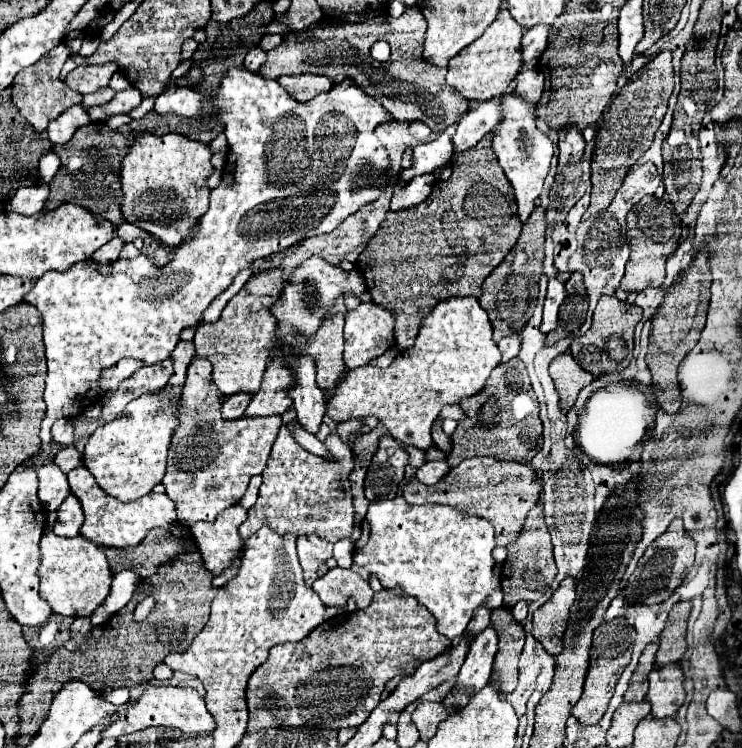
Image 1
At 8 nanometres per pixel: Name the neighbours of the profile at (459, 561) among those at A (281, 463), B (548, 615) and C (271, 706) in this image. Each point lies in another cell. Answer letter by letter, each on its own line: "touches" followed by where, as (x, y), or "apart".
A: touches (360, 534)
B: apart
C: touches (424, 607)

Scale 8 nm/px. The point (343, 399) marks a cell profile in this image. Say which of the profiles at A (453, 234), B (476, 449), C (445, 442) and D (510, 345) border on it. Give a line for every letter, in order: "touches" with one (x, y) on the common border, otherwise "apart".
A: touches (430, 313)
B: touches (481, 387)
C: touches (431, 432)
D: touches (500, 352)

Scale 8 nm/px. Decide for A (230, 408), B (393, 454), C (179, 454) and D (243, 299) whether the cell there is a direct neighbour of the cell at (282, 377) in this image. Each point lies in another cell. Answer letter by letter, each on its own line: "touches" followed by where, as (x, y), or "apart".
A: touches (247, 405)
B: apart
C: touches (262, 416)
D: touches (262, 378)

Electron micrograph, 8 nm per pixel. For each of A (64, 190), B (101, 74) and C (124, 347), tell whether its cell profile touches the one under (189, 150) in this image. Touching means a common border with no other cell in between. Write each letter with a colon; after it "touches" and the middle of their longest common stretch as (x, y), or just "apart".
A: touches (121, 169)
B: apart
C: touches (197, 223)

